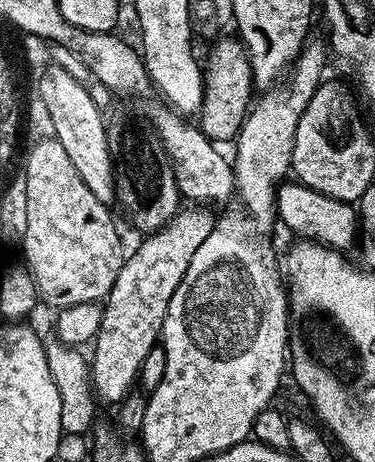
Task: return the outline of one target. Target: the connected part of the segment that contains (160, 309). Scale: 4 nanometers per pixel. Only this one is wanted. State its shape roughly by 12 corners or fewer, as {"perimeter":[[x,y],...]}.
{"perimeter":[[180,208],[102,302],[93,393],[118,403],[216,218]]}

